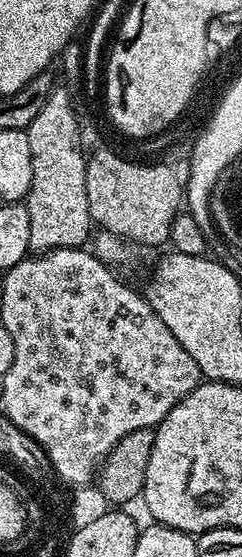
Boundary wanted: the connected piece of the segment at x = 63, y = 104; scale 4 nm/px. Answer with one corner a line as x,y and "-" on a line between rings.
54,86
43,109
27,129
31,145
31,189
23,202
30,214
30,245
33,253
58,251
64,247
84,248
90,242
93,218
87,205
87,156
77,151
76,123
71,107
72,94

